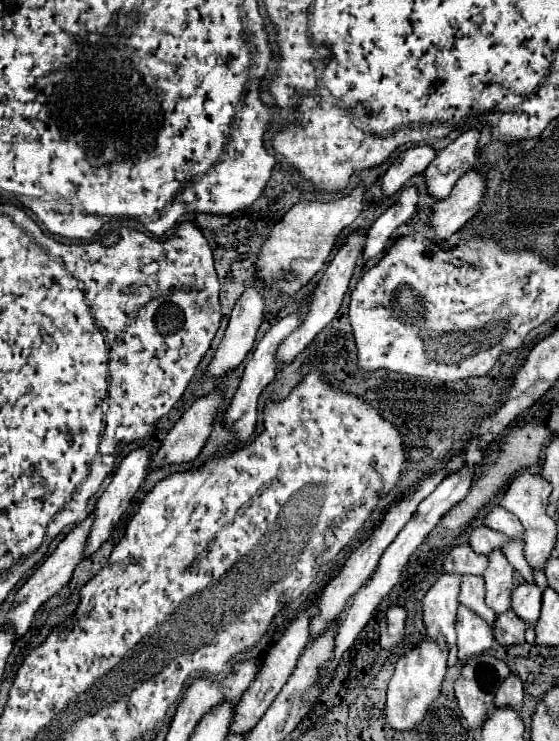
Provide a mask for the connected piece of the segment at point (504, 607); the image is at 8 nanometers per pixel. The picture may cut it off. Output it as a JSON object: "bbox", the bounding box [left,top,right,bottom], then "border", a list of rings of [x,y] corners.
{"bbox":[483,550,513,614],"border":[[[493,550],[491,554],[487,554],[487,570],[483,574],[485,580],[485,604],[495,610],[497,614],[511,610],[511,592],[513,592],[513,566],[507,562],[505,554],[501,550]]]}

